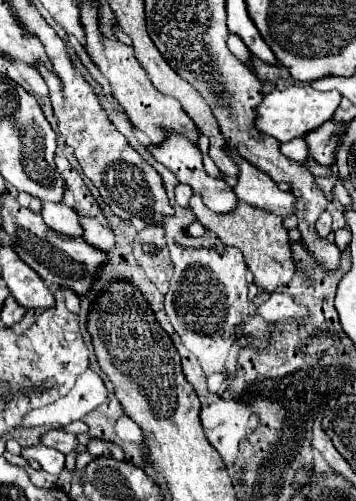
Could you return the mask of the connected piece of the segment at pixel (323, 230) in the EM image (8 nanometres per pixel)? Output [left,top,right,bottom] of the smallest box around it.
[315,211,331,239]

